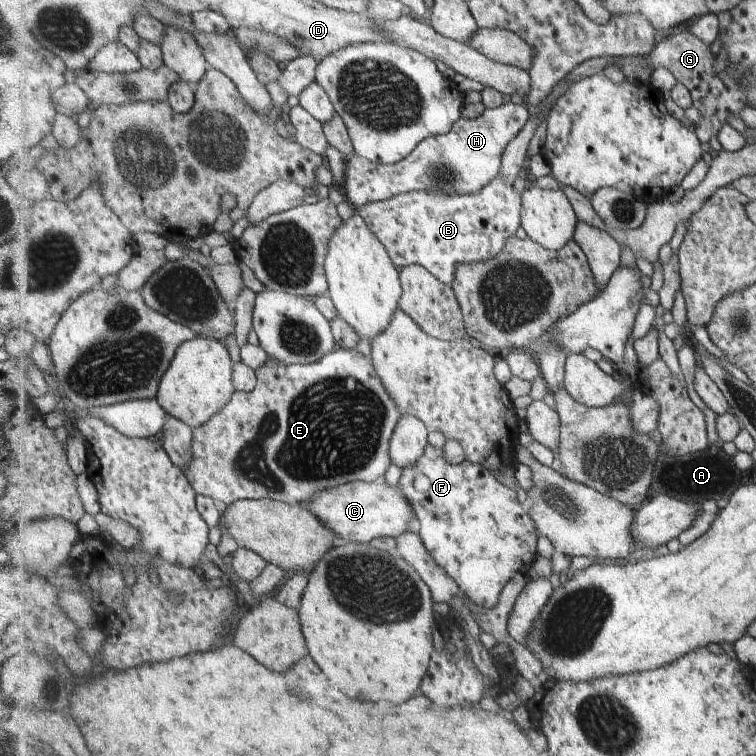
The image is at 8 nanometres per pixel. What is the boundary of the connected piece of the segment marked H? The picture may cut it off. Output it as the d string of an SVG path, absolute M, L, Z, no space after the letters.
M509 102L499 108L487 108L475 119L461 117L449 134L426 138L407 158L395 164L380 165L353 154L347 158L342 191L356 210L369 202L388 201L408 192L477 194L497 178L505 149L524 129L529 118L526 103Z

